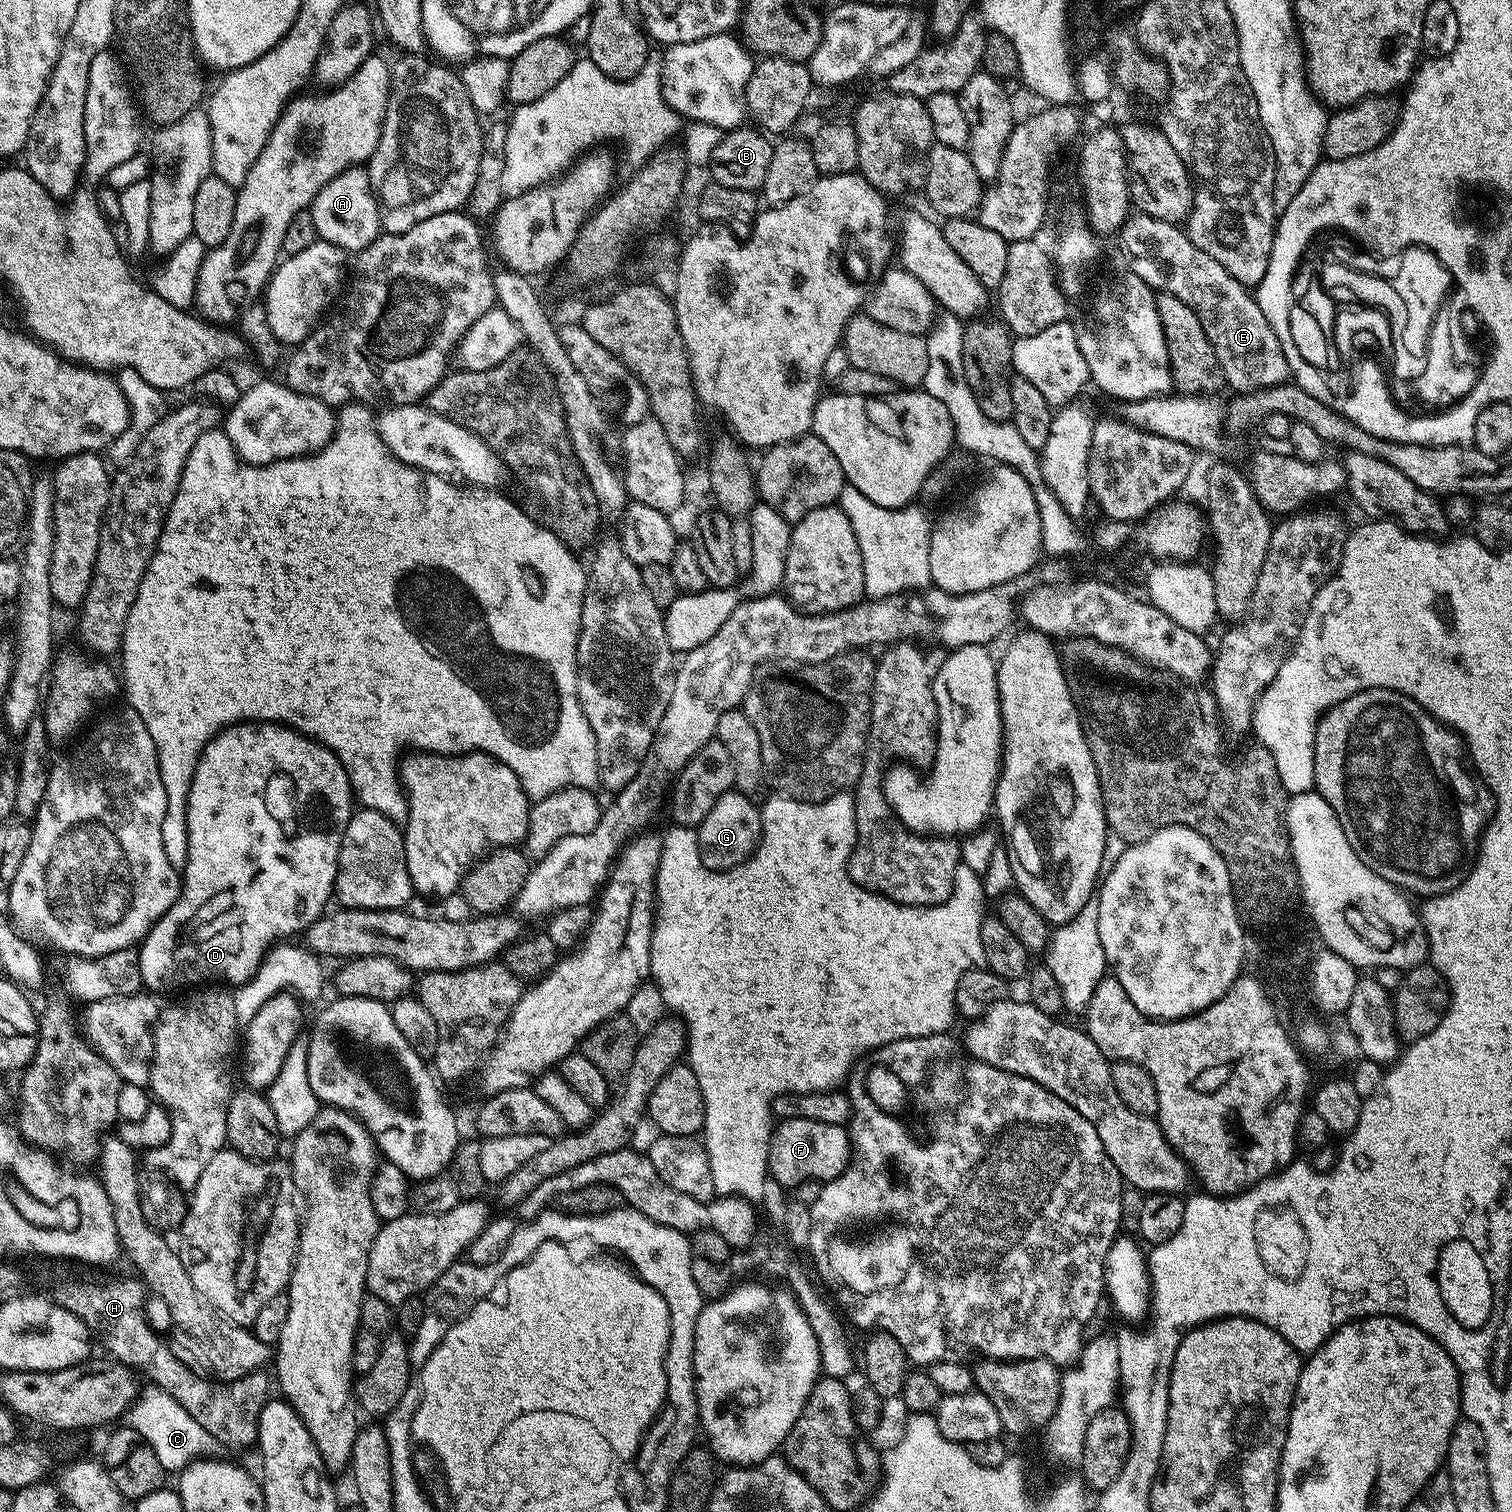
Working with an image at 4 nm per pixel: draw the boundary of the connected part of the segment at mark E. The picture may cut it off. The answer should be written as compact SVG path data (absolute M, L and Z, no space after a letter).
M1136 212L1124 221L1118 239L1135 276L1157 293L1169 292L1174 298L1182 298L1182 302L1198 314L1198 322L1202 322L1202 330L1206 330L1214 354L1218 354L1225 385L1232 387L1233 393L1257 392L1289 383L1286 354L1282 354L1278 334L1274 334L1266 322L1255 295L1230 275L1222 262L1214 262L1206 250L1198 250L1181 225Z

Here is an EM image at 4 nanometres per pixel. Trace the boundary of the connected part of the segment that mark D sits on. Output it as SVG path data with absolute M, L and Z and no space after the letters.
M270 720L232 724L229 728L223 728L202 750L198 758L198 766L194 770L194 778L190 782L186 810L188 857L182 869L180 896L174 902L174 906L170 906L170 910L162 914L160 921L145 934L138 945L141 985L152 994L172 992L175 988L188 990L193 986L207 985L209 982L239 986L246 983L260 969L260 964L264 961L264 955L269 948L277 942L284 942L295 937L292 936L295 932L303 933L317 918L325 915L329 907L328 900L330 904L336 891L338 854L342 846L342 838L346 834L346 826L354 811L352 800L354 804L352 783L346 774L344 763L320 741L311 740L303 732L297 732L295 728L289 728L287 724L274 724Z

